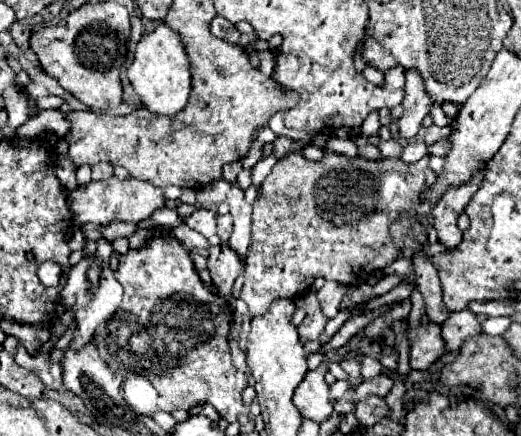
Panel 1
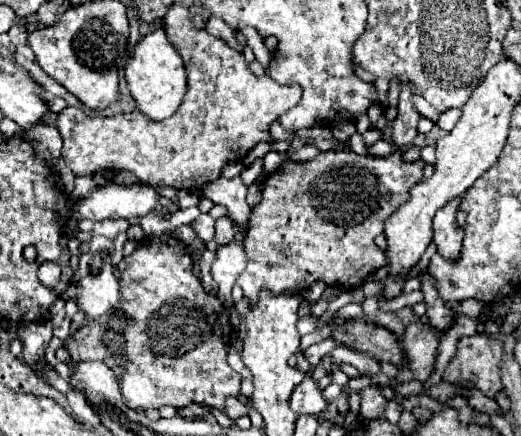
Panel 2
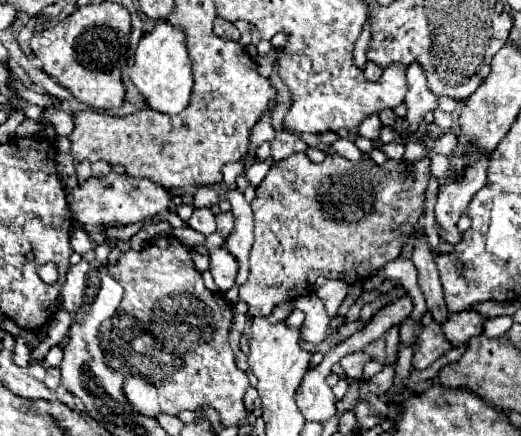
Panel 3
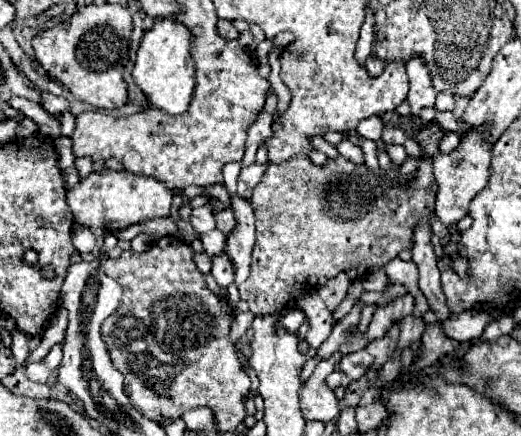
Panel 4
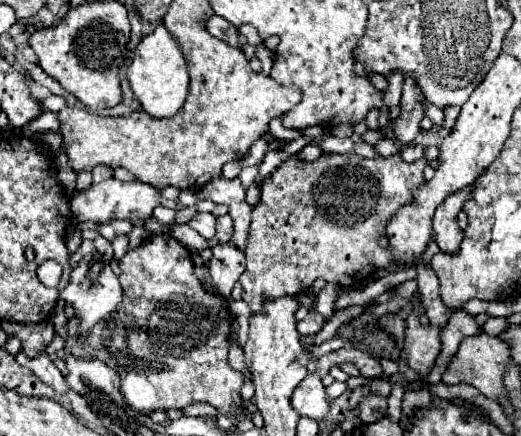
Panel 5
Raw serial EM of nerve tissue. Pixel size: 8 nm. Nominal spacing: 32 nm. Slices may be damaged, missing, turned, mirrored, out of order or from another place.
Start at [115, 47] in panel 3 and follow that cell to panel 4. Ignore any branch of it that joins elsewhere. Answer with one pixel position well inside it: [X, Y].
[87, 54]

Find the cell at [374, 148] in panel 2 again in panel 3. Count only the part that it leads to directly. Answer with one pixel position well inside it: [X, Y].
[395, 151]

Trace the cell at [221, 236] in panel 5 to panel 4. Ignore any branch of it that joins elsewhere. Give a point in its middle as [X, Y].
[225, 220]

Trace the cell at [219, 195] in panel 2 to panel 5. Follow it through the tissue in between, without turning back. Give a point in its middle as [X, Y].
[230, 192]

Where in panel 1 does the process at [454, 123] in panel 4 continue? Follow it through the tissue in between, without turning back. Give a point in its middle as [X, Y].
[439, 118]

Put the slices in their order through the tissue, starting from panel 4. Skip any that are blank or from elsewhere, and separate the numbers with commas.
4, 3, 1, 5, 2

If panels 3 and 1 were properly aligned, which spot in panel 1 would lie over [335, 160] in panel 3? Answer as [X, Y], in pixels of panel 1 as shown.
[335, 160]

